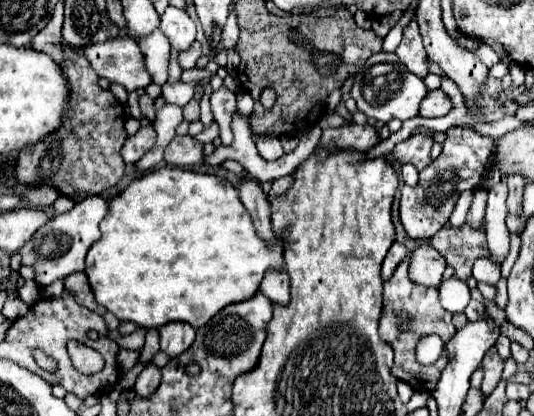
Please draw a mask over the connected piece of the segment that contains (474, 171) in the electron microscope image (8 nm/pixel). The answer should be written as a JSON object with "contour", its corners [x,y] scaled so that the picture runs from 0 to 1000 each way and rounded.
{"contour":[[[845,308],[837,313],[837,332],[830,341],[830,365],[818,385],[800,399],[800,409],[785,413],[785,442],[777,452],[751,452],[747,486],[747,524],[766,572],[803,577],[815,558],[822,558],[845,519],[845,505],[867,457],[893,452],[901,438],[901,418],[923,361],[923,337],[890,322],[878,308]]]}

